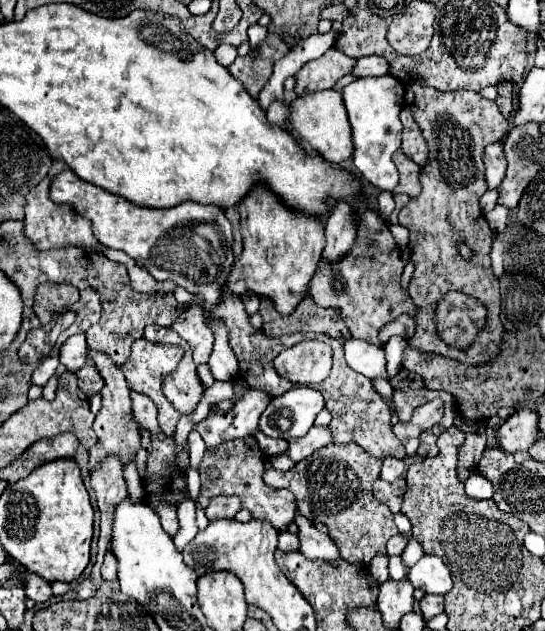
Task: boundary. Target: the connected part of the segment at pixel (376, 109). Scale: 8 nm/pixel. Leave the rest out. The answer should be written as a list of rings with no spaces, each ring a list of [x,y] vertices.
[[[393,75],[361,77],[343,89],[343,103],[347,107],[349,123],[353,127],[355,167],[379,191],[393,191],[399,181],[399,173],[391,161],[391,155],[399,149],[401,143],[403,125],[399,113],[405,105],[405,85]]]

